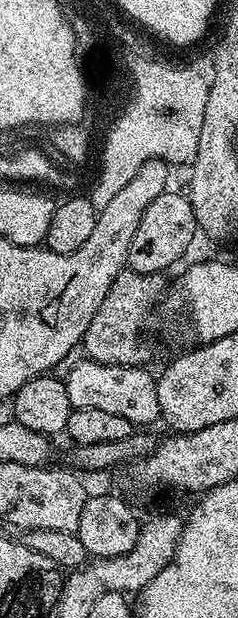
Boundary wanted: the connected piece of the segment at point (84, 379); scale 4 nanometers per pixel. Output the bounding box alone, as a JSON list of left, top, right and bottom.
[62,359,160,427]

